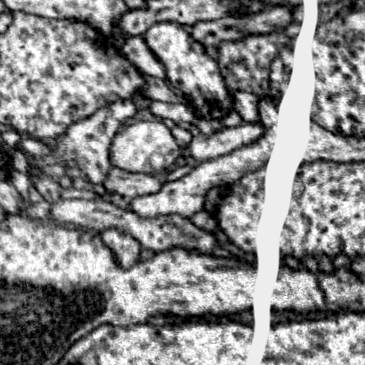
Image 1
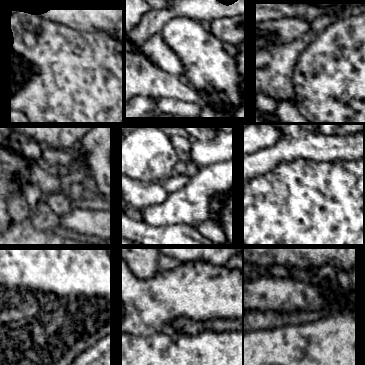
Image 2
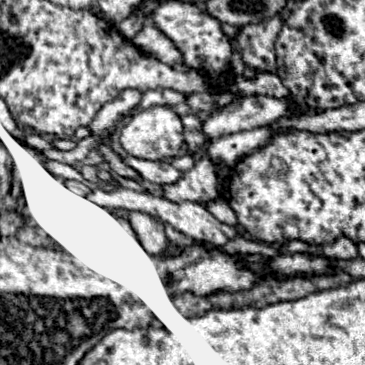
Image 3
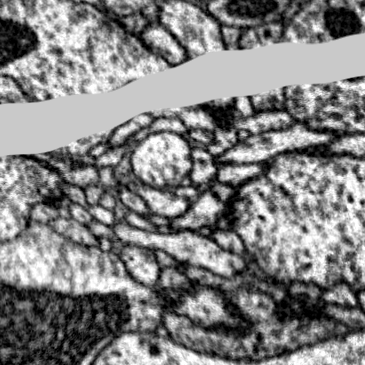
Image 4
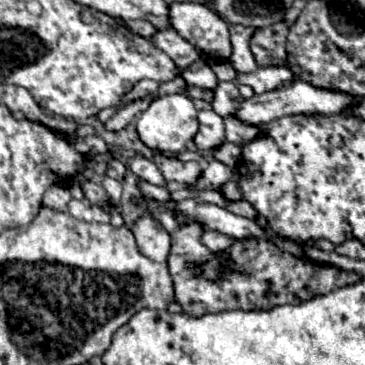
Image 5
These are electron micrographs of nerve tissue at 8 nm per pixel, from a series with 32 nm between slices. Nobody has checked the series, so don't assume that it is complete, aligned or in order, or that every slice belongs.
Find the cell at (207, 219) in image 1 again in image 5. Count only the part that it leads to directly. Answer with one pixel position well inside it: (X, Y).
(241, 209)

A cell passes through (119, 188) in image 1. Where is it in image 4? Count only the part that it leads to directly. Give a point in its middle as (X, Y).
(164, 203)

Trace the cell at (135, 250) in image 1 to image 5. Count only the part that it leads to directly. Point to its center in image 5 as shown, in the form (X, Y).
(152, 239)

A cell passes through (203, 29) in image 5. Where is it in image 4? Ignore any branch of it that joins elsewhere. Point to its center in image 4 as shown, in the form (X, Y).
(198, 34)

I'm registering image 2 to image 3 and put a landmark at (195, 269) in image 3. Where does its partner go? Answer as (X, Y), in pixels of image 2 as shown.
(191, 291)

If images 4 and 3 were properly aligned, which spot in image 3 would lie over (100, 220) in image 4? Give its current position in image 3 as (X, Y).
(103, 192)

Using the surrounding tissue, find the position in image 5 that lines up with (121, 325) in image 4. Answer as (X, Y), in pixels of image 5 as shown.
(136, 303)

